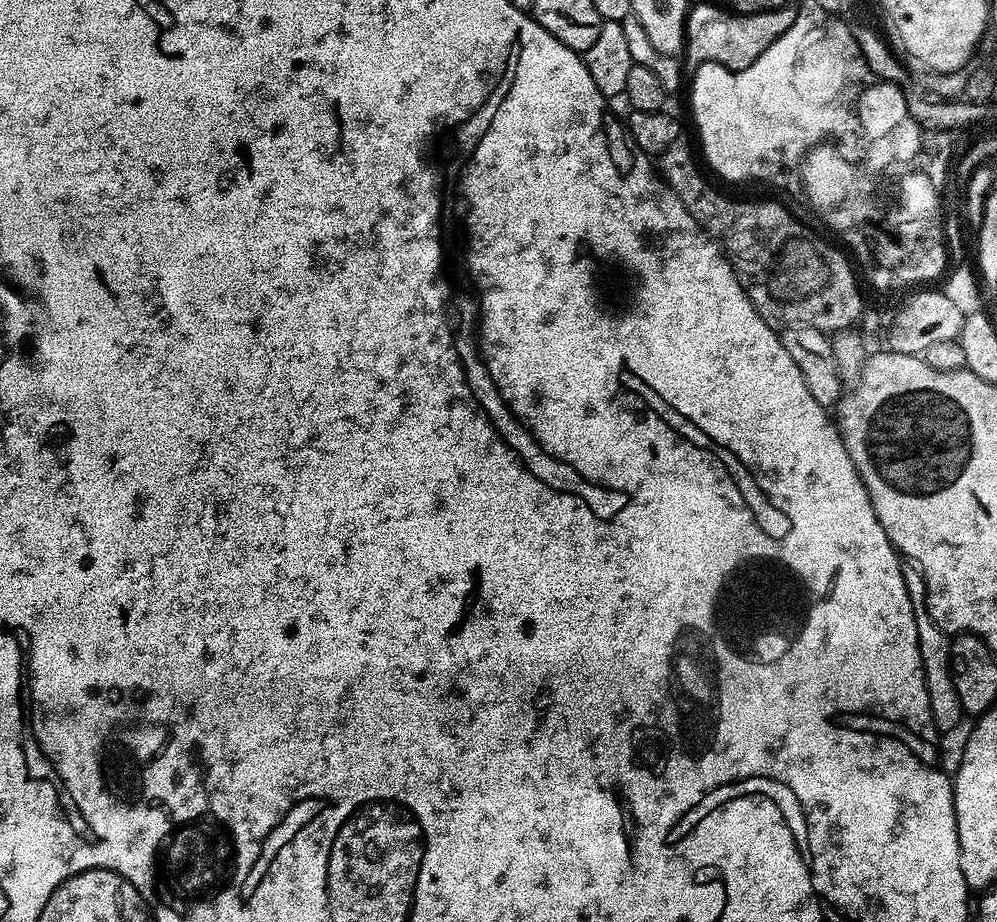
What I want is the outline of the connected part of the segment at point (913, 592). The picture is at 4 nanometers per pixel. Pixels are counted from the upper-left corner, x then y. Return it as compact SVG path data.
M907 562L901 563L902 578L906 582L906 590L910 594L910 602L914 610L914 618L918 626L918 650L922 658L922 670L926 690L930 698L932 720L941 733L948 732L960 724L960 719L965 715L958 702L958 690L954 690L952 681L952 646L949 633L943 632L930 618L928 613L928 598L924 594L924 579L916 565Z

